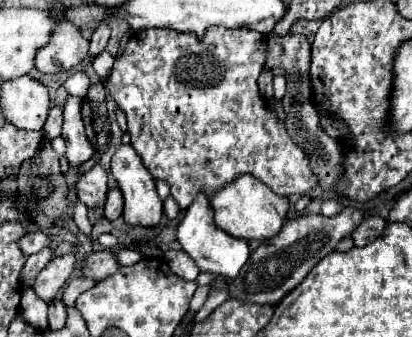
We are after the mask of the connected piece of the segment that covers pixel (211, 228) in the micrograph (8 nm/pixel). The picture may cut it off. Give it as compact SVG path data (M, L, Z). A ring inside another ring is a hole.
M199 192L193 204L185 210L183 222L177 228L177 240L183 246L183 250L197 262L201 272L215 272L229 278L239 274L239 270L243 268L243 264L249 260L249 254L251 254L249 244L245 240L233 238L213 224L213 210L207 204L205 192Z

